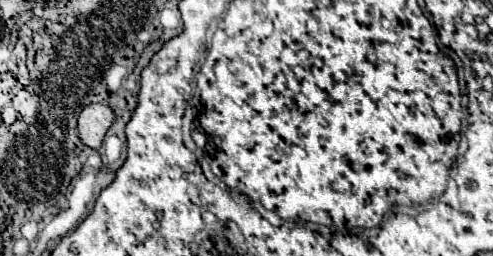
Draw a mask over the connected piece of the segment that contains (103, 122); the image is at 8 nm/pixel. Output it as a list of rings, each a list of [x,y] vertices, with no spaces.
[[[88,105],[86,109],[82,109],[80,117],[78,117],[78,135],[82,139],[82,143],[86,143],[92,149],[100,149],[102,139],[106,135],[106,131],[112,127],[114,123],[114,111],[108,105]]]

